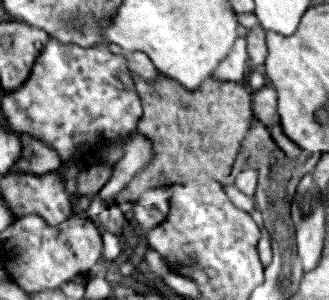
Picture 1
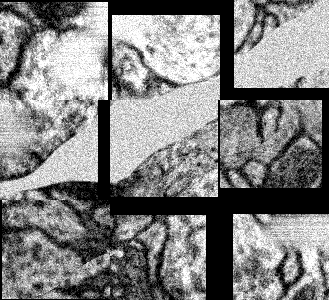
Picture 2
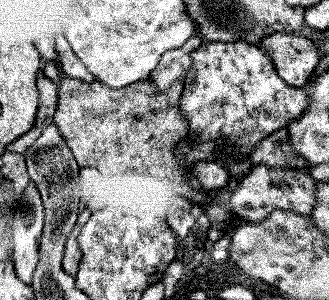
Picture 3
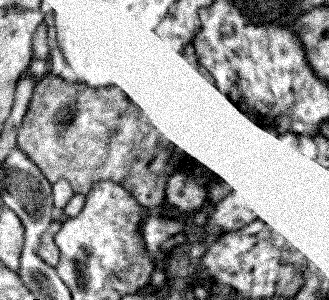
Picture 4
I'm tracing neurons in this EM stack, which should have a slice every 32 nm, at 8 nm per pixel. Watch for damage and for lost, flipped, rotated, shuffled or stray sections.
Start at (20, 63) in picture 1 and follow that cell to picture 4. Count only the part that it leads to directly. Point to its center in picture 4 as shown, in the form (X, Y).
(326, 32)

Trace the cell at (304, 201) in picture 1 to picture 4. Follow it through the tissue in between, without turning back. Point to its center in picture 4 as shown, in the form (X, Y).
(9, 229)

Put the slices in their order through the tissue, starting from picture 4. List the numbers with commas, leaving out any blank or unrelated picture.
4, 2, 3, 1

